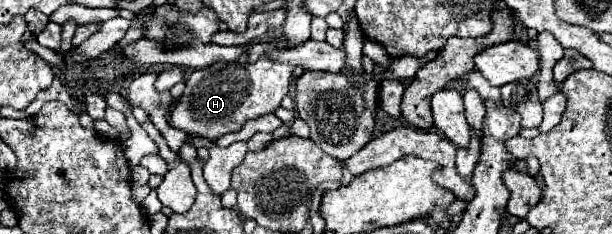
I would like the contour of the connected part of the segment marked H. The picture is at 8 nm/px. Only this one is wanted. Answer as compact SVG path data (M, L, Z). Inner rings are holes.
M240 56L236 62L216 62L214 66L194 70L186 80L180 104L172 112L172 124L186 134L218 140L228 132L240 130L248 120L274 112L288 94L292 72L294 66L274 62L268 56L260 56L256 62Z

